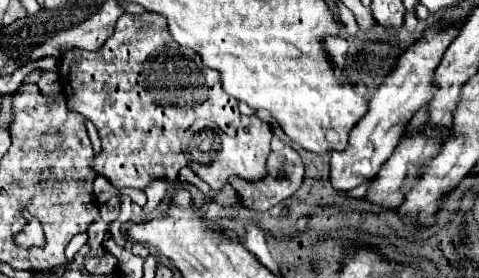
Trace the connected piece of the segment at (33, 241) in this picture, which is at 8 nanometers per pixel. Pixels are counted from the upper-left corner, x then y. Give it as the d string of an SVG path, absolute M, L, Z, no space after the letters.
M24 212L28 224L26 228L16 236L16 242L24 248L30 248L30 246L42 246L44 244L44 232L42 232L42 226L38 220L34 220L28 212Z

